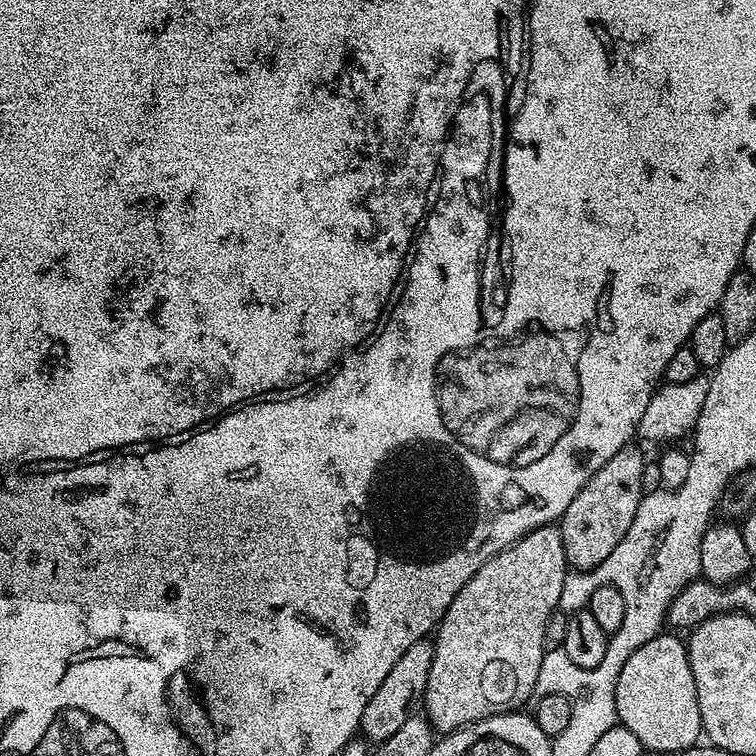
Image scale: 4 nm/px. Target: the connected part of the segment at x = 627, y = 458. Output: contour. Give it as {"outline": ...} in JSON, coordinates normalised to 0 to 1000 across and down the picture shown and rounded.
{"outline":[[[835,586],[817,595],[817,601],[812,601],[812,606],[807,606],[807,611],[802,611],[802,616],[796,616],[796,622],[786,626],[780,638],[765,648],[759,664],[749,669],[738,697],[753,753],[779,757],[786,749],[802,743],[812,722],[828,712],[828,701],[833,701],[833,690],[839,690],[839,680],[844,680],[847,661],[853,656],[849,622],[854,604],[851,595],[841,591],[840,586]]]}

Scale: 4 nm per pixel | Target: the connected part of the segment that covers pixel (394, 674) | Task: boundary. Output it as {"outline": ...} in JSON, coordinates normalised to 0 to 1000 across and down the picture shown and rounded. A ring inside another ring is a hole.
{"outline":[[[565,845],[554,847],[537,860],[537,865],[532,865],[532,870],[526,870],[526,876],[521,876],[516,892],[505,897],[505,907],[500,907],[500,913],[495,913],[495,923],[484,929],[484,939],[479,939],[476,951],[475,972],[488,985],[511,981],[511,976],[517,976],[537,956],[537,950],[546,946],[545,930],[560,922],[573,870],[571,852]]]}

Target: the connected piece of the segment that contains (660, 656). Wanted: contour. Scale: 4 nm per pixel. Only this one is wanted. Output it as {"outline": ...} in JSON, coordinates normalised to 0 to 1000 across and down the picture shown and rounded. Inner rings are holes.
{"outline":[[[874,839],[860,844],[860,849],[854,849],[854,854],[844,854],[844,860],[839,860],[839,865],[833,865],[833,870],[828,876],[828,881],[823,881],[820,888],[820,896],[815,903],[815,950],[821,958],[827,958],[833,966],[839,966],[839,971],[844,971],[844,976],[851,981],[853,991],[858,996],[861,995],[889,995],[889,997],[897,997],[902,992],[917,988],[922,983],[921,978],[927,978],[929,974],[929,944],[926,943],[926,935],[923,934],[923,913],[918,907],[918,892],[915,890],[915,882],[910,874],[910,858],[903,845],[898,847],[898,840]]]}

